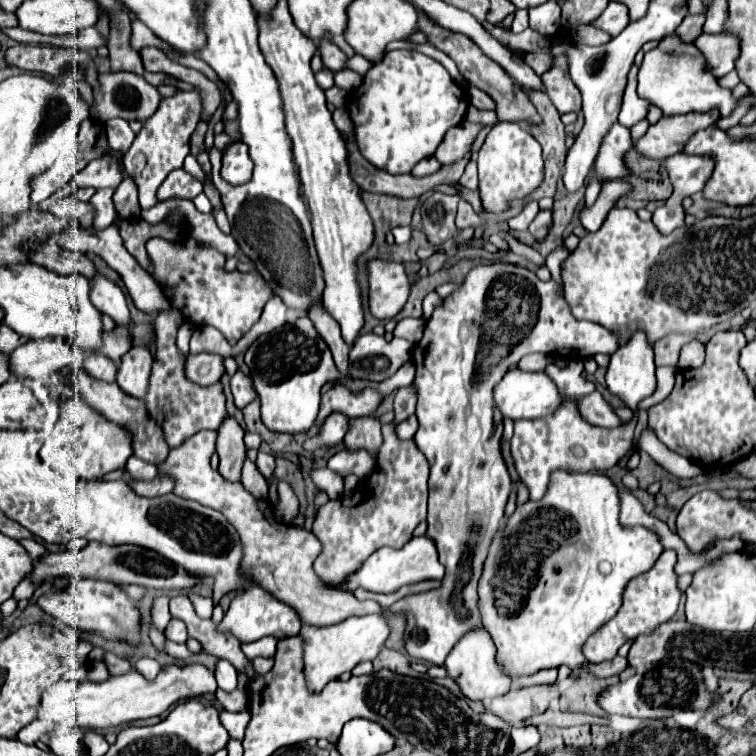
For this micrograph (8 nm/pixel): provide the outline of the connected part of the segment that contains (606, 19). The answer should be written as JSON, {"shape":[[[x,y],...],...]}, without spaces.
{"shape":[[[610,2],[608,8],[602,12],[602,16],[598,20],[594,20],[592,24],[596,28],[610,32],[612,36],[618,36],[624,30],[624,26],[628,24],[628,8],[620,2]]]}

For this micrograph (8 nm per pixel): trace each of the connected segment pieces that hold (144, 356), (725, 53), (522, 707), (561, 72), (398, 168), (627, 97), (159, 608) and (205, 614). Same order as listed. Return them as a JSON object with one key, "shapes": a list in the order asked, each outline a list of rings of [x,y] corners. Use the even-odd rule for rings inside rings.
{"shapes":[[[[130,348],[122,356],[122,364],[116,378],[118,386],[134,398],[144,398],[148,392],[152,360],[154,358],[148,348]]],[[[730,32],[702,34],[694,44],[706,56],[710,72],[714,72],[714,76],[720,78],[720,76],[728,74],[730,70],[734,70],[734,64],[738,60],[738,52],[740,52],[738,36],[734,36]]],[[[556,684],[528,686],[520,690],[510,690],[506,696],[494,698],[490,704],[486,704],[484,712],[494,714],[506,722],[520,722],[542,714],[554,698],[558,698]]],[[[566,54],[554,56],[550,70],[542,74],[542,82],[546,86],[548,98],[558,106],[560,114],[582,110],[582,94],[578,92],[576,84],[570,80]]],[[[392,50],[384,56],[380,64],[374,64],[366,72],[362,86],[350,92],[346,110],[356,126],[358,148],[362,156],[376,168],[386,170],[390,174],[410,174],[422,158],[434,156],[448,128],[464,120],[468,104],[468,92],[452,80],[448,70],[438,60],[412,50]]],[[[630,80],[630,82],[628,82],[628,88],[626,88],[626,92],[624,92],[622,110],[620,110],[620,116],[618,116],[620,124],[626,124],[628,128],[632,128],[634,122],[638,122],[638,120],[642,120],[642,118],[646,116],[646,106],[648,106],[648,104],[650,104],[650,102],[642,100],[642,98],[636,94],[636,84],[634,84],[634,80]]],[[[160,596],[154,600],[154,606],[152,606],[152,618],[154,618],[154,626],[158,630],[164,630],[166,624],[170,622],[170,612],[168,612],[168,598],[166,596]]],[[[190,594],[189,599],[191,600],[198,616],[202,616],[202,618],[210,618],[210,616],[212,616],[215,605],[213,604],[211,597]]]]}

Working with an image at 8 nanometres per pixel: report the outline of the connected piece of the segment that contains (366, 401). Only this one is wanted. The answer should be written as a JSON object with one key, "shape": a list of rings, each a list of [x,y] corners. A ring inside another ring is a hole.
{"shape":[[[334,382],[330,392],[326,392],[322,396],[318,422],[322,418],[326,418],[328,414],[332,414],[332,412],[342,412],[350,418],[372,416],[382,400],[384,400],[384,394],[374,390],[374,388],[364,388],[360,392],[352,392],[346,384]]]}

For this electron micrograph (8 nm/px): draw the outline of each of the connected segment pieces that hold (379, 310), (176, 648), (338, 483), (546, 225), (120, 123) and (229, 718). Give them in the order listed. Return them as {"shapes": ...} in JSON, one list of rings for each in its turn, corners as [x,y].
{"shapes":[[[[388,260],[370,262],[370,310],[376,318],[394,318],[408,296],[408,276],[404,268]]],[[[166,642],[166,652],[170,654],[170,656],[174,656],[174,658],[178,658],[178,660],[186,660],[186,658],[190,658],[190,656],[194,656],[188,648],[186,648],[186,644],[176,644],[176,642]]],[[[320,468],[312,472],[312,480],[328,494],[330,500],[338,500],[344,494],[344,476],[338,472],[332,472],[328,468]]],[[[540,212],[540,214],[534,218],[530,230],[532,230],[532,234],[534,234],[538,240],[542,240],[542,238],[546,236],[546,232],[550,230],[550,226],[552,226],[552,212]]],[[[112,118],[106,120],[106,138],[108,138],[108,146],[116,152],[126,154],[126,148],[130,148],[130,144],[134,142],[134,132],[128,126],[128,120],[124,118]]],[[[220,710],[220,722],[224,724],[224,728],[228,730],[228,734],[232,738],[242,740],[244,738],[244,730],[246,724],[250,720],[248,712],[228,712],[228,710]]]]}

